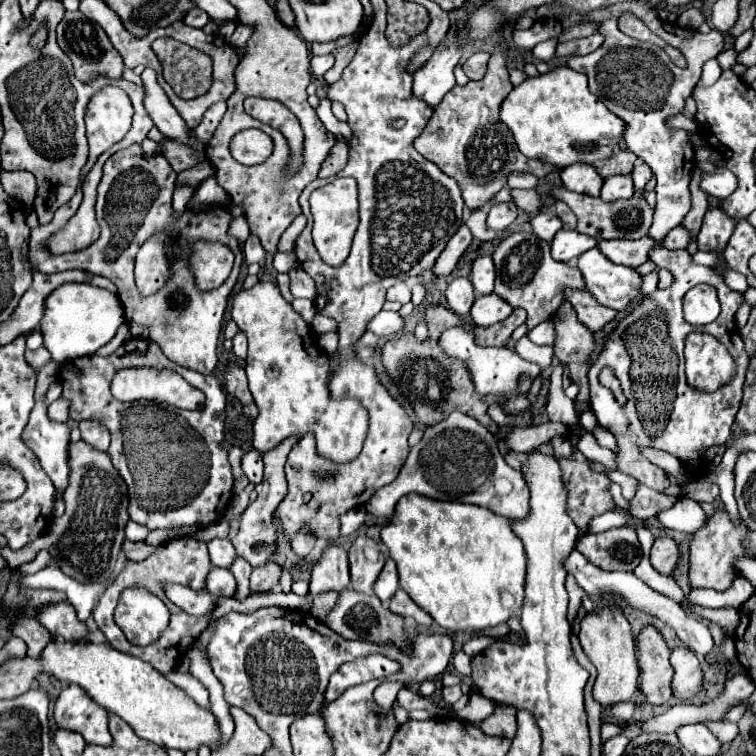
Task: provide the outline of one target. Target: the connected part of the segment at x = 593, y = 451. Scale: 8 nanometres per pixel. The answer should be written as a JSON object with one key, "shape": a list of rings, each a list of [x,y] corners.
{"shape":[[[583,433],[583,437],[579,439],[577,447],[579,447],[579,451],[581,451],[587,459],[591,459],[591,461],[599,461],[599,463],[603,463],[605,467],[617,471],[617,461],[615,461],[613,451],[609,451],[609,449],[605,449],[605,447],[599,447],[599,443],[595,441],[593,435]]]}

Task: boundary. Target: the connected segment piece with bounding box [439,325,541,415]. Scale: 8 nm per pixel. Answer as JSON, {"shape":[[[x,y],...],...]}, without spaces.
{"shape":[[[457,325],[451,329],[445,329],[439,337],[439,345],[443,347],[443,351],[453,357],[459,359],[467,365],[469,373],[471,373],[471,381],[475,385],[475,391],[479,395],[495,395],[501,397],[501,407],[507,415],[523,415],[527,411],[531,411],[531,401],[529,401],[529,393],[521,393],[519,391],[519,377],[527,375],[531,381],[541,373],[541,369],[535,363],[529,363],[525,359],[521,359],[513,349],[509,347],[481,347],[475,343],[475,335],[471,331],[467,331],[465,327]]]}

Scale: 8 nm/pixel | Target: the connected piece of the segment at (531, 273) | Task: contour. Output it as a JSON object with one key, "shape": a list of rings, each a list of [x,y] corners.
{"shape":[[[513,233],[505,237],[493,253],[497,267],[495,293],[509,301],[511,307],[521,307],[527,311],[527,329],[531,331],[543,321],[549,321],[561,303],[565,303],[565,289],[585,289],[585,281],[577,265],[559,263],[551,257],[551,247],[547,241],[539,239],[535,233]]]}

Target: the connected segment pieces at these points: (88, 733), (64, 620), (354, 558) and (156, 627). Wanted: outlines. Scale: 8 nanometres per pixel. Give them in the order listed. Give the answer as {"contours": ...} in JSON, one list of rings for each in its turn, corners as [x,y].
{"contours":[[[[69,685],[61,691],[55,703],[55,721],[61,729],[77,731],[93,745],[109,745],[111,733],[107,729],[109,713],[97,705],[81,687]]],[[[67,601],[45,607],[39,615],[39,623],[59,641],[89,641],[87,625],[77,619],[73,605]]],[[[365,535],[357,537],[349,549],[351,563],[351,585],[359,593],[373,593],[373,585],[385,565],[385,555],[379,551],[377,543]]],[[[137,586],[121,593],[114,620],[133,645],[149,645],[168,626],[170,612],[161,599]]]]}

